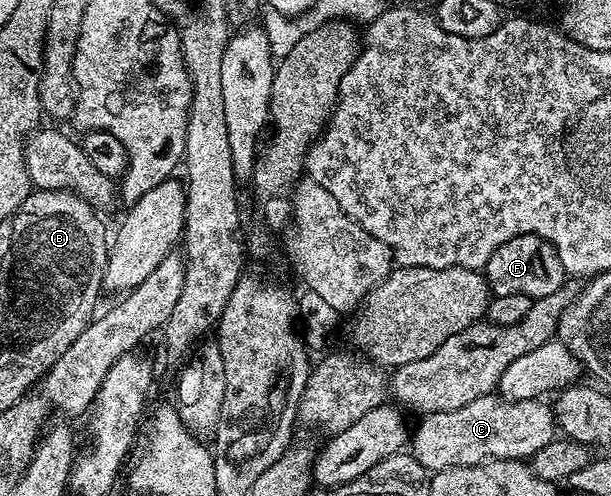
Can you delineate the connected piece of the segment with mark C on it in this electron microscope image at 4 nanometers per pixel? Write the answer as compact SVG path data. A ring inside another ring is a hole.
M487 396L472 400L472 404L464 404L464 408L456 408L452 412L427 414L421 419L418 431L413 431L412 457L423 471L437 472L453 470L457 466L480 466L487 460L529 460L538 449L544 448L555 437L556 426L552 421L551 409L541 406L541 401L504 402Z

